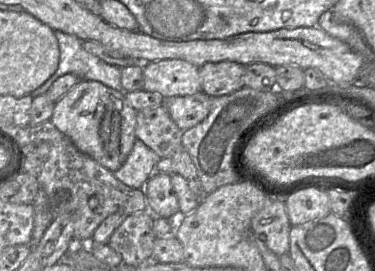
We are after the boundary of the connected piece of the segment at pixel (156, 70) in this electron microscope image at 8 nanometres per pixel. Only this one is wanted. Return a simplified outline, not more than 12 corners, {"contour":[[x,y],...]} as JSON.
{"contour":[[181,59],[150,62],[143,90],[164,98],[201,92],[199,68]]}

